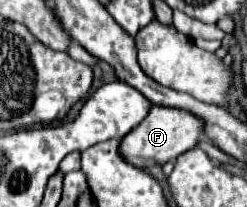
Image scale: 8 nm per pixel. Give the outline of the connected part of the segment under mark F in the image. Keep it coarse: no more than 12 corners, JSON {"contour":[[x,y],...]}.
{"contour":[[151,106],[121,140],[137,168],[165,164],[197,146],[205,122]]}

